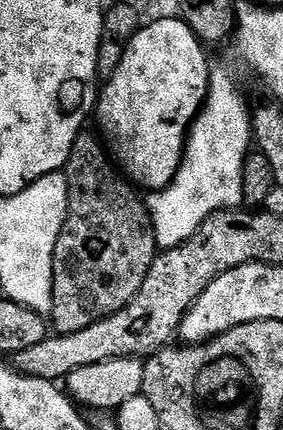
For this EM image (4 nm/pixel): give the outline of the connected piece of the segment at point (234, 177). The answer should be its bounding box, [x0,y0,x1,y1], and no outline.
[148,69,254,250]

